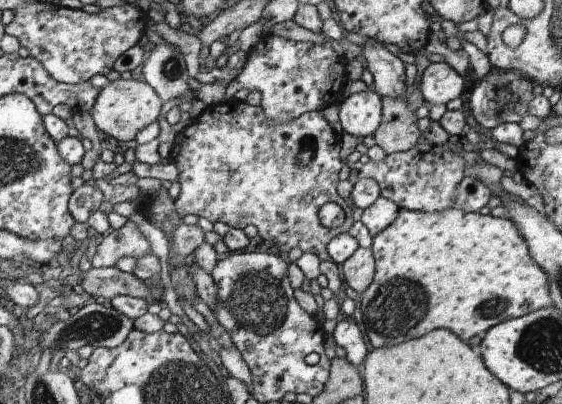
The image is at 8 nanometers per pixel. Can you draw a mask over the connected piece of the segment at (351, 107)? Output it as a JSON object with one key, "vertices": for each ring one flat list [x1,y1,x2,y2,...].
{"vertices":[[374,89,354,93,340,103,339,120,344,132,365,138,374,135,384,113,383,98]]}

